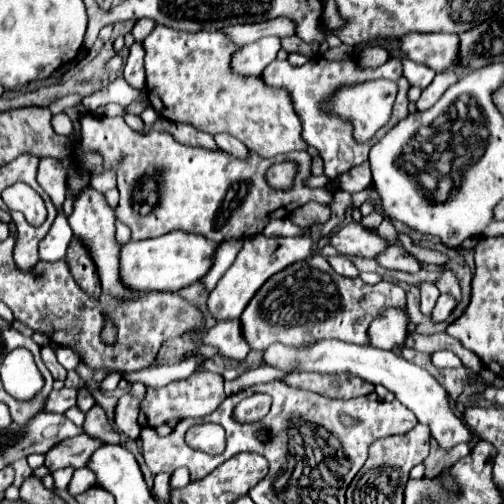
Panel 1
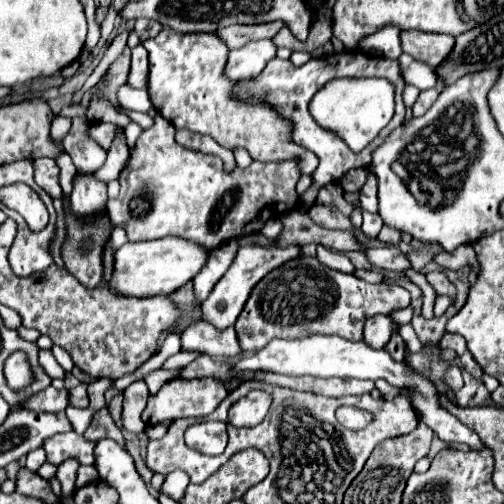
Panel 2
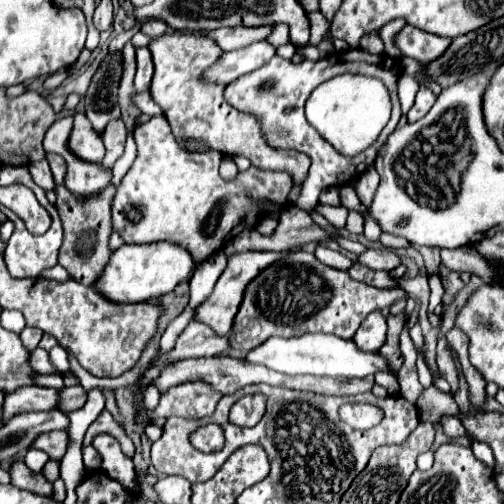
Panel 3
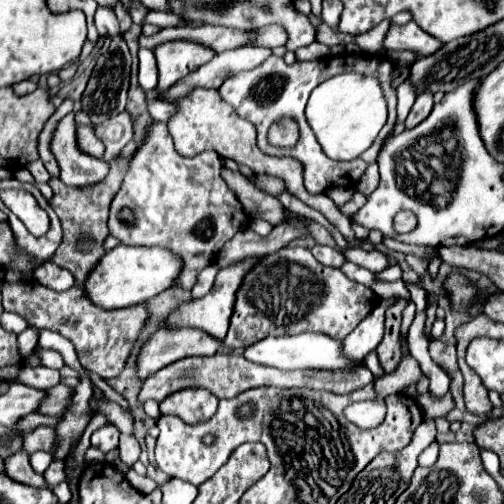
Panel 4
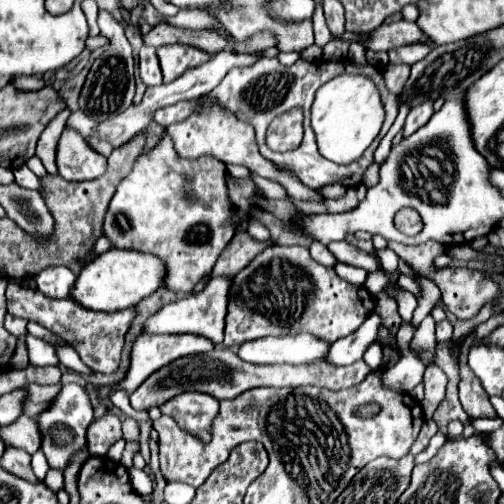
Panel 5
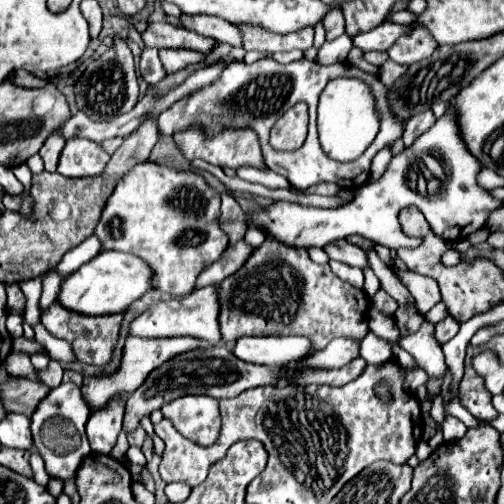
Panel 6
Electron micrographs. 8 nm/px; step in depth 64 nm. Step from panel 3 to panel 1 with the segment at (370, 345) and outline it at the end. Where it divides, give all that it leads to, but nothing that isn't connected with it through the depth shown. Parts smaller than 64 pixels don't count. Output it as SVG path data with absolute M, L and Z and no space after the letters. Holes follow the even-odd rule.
M388 308L384 310L368 328L370 344L382 350L394 350L396 346L406 344L410 314L406 308Z

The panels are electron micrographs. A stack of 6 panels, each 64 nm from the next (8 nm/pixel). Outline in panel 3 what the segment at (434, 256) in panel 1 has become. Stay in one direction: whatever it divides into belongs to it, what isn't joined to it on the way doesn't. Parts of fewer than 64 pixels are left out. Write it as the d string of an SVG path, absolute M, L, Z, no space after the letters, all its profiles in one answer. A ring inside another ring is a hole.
M460 246L460 248L440 250L441 264L448 270L462 270L480 276L484 282L494 282L496 280L496 270L476 252L474 246Z

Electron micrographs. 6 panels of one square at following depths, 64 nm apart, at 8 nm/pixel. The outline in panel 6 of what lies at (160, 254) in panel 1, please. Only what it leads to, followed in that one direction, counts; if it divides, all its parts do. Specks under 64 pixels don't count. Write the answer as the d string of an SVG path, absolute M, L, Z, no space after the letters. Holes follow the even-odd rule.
M100 252L88 264L66 276L58 302L74 312L86 316L124 312L134 300L144 296L152 288L152 270L144 260L124 252Z

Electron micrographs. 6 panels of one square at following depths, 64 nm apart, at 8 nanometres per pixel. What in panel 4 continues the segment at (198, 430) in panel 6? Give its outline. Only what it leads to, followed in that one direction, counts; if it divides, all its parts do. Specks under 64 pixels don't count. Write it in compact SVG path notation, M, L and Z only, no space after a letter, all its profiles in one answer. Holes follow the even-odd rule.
M184 388L160 402L160 414L174 414L186 424L198 424L208 420L218 406L218 398L206 388Z

